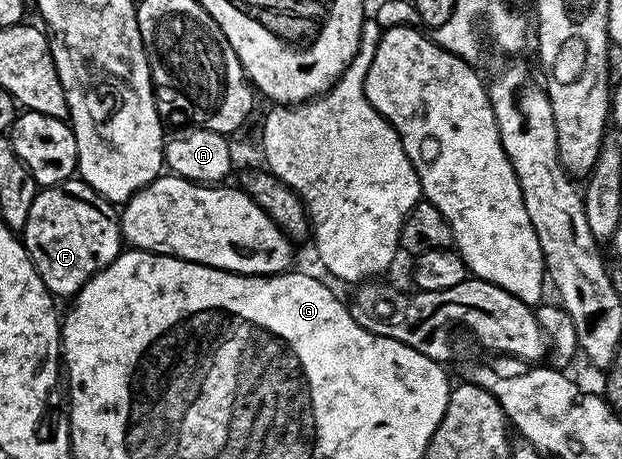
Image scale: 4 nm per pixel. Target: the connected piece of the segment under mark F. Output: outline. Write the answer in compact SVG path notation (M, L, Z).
M79 179L41 188L30 207L30 219L26 219L22 240L53 298L71 299L95 273L122 252L117 206Z

